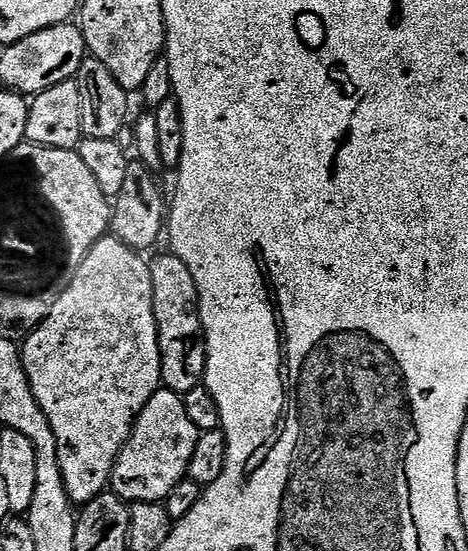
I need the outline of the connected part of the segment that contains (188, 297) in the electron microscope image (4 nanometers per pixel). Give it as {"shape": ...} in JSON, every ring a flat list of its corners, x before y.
{"shape":[[170,252,159,254,150,259,151,283,153,284,153,312,157,324,157,336,159,337,159,351,161,352,161,376,162,385,168,390,180,396,188,394,193,388,197,388,203,382,203,373,207,370,207,352,201,341,201,327,199,325,199,307,197,299,199,293,195,287,193,276,189,268,179,257]]}

